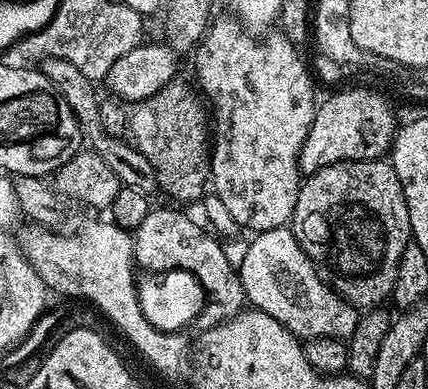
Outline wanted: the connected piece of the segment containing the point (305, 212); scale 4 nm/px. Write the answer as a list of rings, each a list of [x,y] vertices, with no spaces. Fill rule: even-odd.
[[[386,159],[376,161],[341,161],[340,163],[332,163],[320,171],[309,174],[309,176],[303,180],[302,188],[298,190],[292,228],[296,239],[302,244],[303,251],[307,253],[315,263],[321,263],[323,266],[326,264],[332,272],[339,273],[339,275],[342,276],[336,279],[333,278],[332,284],[335,291],[337,291],[344,300],[349,301],[351,305],[362,311],[370,311],[375,307],[381,306],[383,304],[382,300],[384,300],[385,297],[387,300],[387,298],[393,294],[396,275],[400,267],[400,255],[404,255],[404,247],[412,244],[410,208],[404,199],[404,191],[402,190],[400,179],[396,175],[393,165]]]

